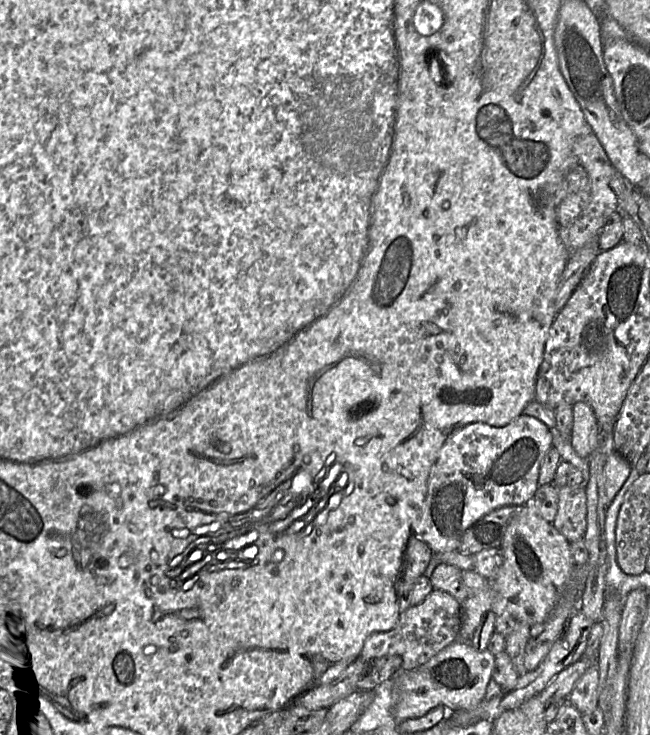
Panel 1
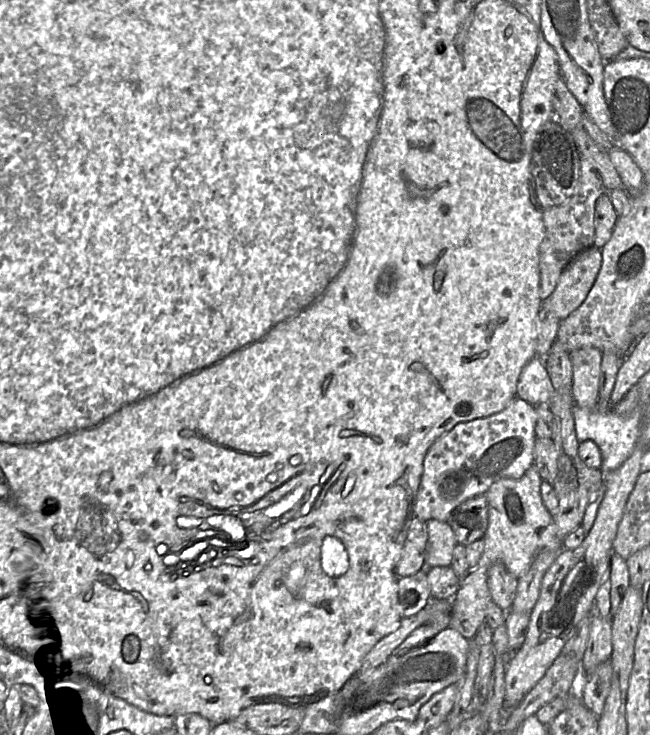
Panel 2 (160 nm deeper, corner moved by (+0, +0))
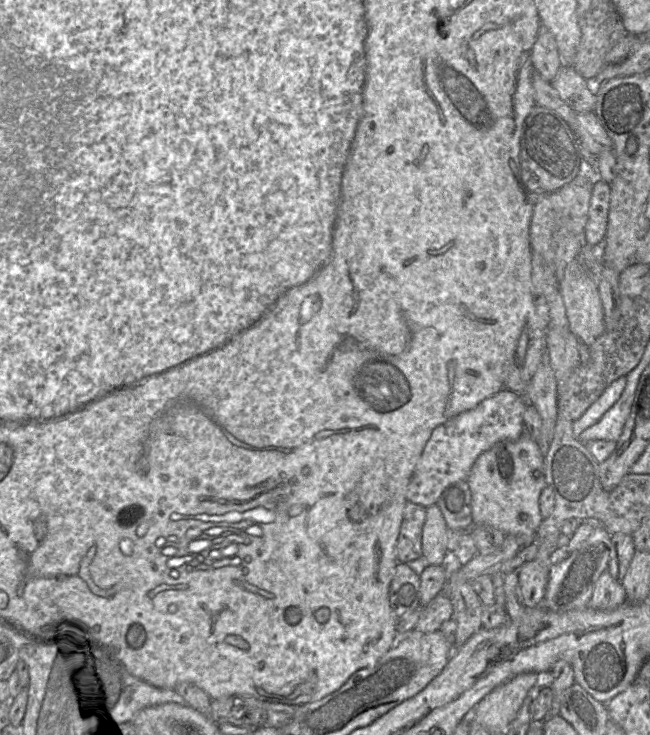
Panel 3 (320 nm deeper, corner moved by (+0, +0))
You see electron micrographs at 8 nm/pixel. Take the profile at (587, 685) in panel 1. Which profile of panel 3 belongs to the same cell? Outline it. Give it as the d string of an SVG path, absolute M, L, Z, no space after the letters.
M605 570L594 586L589 607L596 610L613 610L625 601L626 593L622 582Z

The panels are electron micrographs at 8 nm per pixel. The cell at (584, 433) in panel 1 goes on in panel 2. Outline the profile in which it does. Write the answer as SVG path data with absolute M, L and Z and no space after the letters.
M583 347L570 352L575 406L597 409L602 356L602 352L595 347Z

